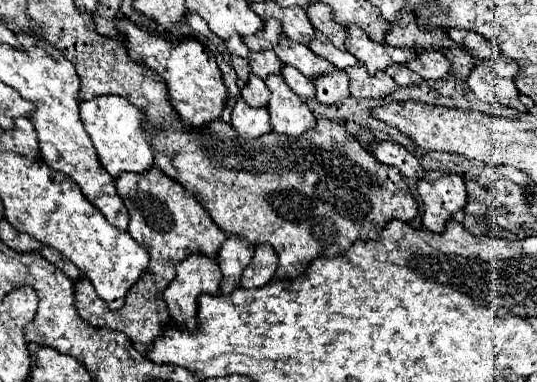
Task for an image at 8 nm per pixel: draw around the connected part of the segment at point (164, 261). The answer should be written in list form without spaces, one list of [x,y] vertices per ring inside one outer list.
[[[152,167],[152,171],[146,171],[144,175],[136,175],[136,173],[120,175],[120,181],[116,179],[116,189],[130,211],[128,233],[134,237],[136,243],[140,243],[150,253],[148,271],[132,287],[132,291],[128,291],[126,303],[122,309],[118,311],[108,309],[108,303],[104,303],[96,295],[88,279],[82,279],[74,287],[76,307],[80,317],[92,327],[122,331],[130,339],[150,345],[162,333],[162,329],[168,327],[172,321],[170,313],[166,311],[162,293],[166,285],[172,283],[176,275],[176,265],[184,261],[186,257],[198,255],[198,253],[210,259],[218,259],[218,251],[222,243],[228,239],[228,235],[212,221],[212,217],[204,211],[204,207],[200,207],[200,203],[188,191],[180,187],[180,183],[176,183],[174,179],[170,179],[156,167]]]

